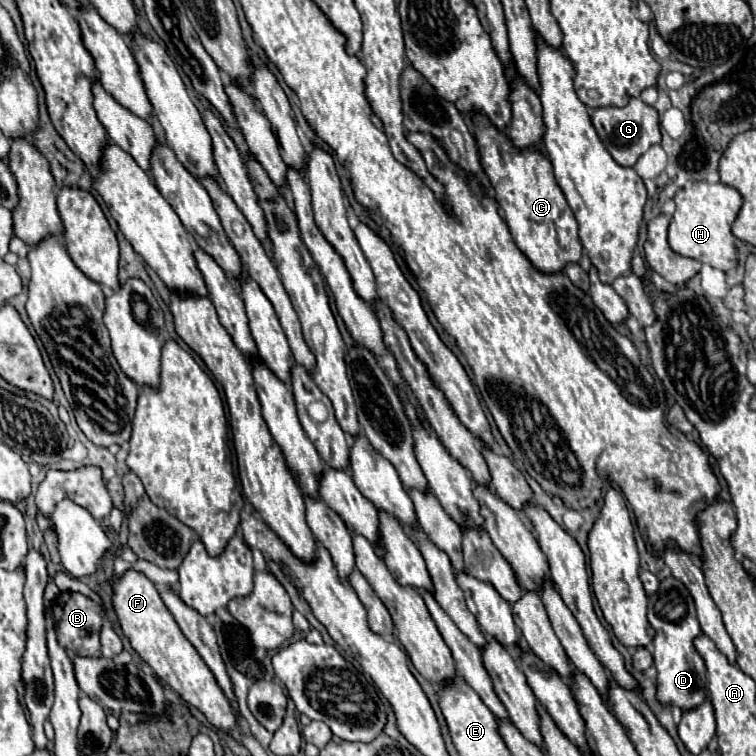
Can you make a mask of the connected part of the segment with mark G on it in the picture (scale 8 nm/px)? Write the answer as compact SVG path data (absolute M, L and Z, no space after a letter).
M631 97L631 101L625 107L599 107L591 115L593 125L611 153L611 157L623 165L623 167L633 167L637 159L655 143L661 143L661 133L659 133L659 113L651 107L645 105L639 97Z

